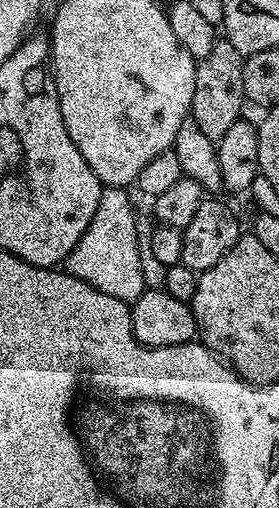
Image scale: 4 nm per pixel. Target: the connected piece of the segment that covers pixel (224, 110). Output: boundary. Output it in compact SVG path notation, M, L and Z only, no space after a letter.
M218 41L210 54L202 57L196 64L196 76L194 77L194 97L192 98L192 110L190 118L198 121L198 129L206 133L213 141L219 141L230 130L234 121L242 118L243 107L246 107L244 98L244 72L245 56L234 49L227 41Z

